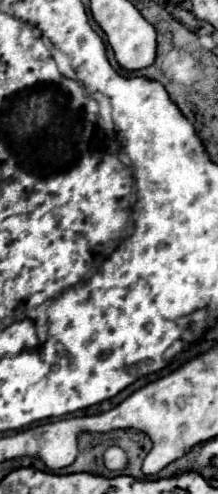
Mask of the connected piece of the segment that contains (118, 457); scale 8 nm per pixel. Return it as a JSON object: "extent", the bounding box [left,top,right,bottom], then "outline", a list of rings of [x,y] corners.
{"extent":[104,446,128,470],"outline":[[[112,446],[104,454],[104,464],[106,464],[108,470],[124,470],[128,466],[128,456],[122,448]]]}

